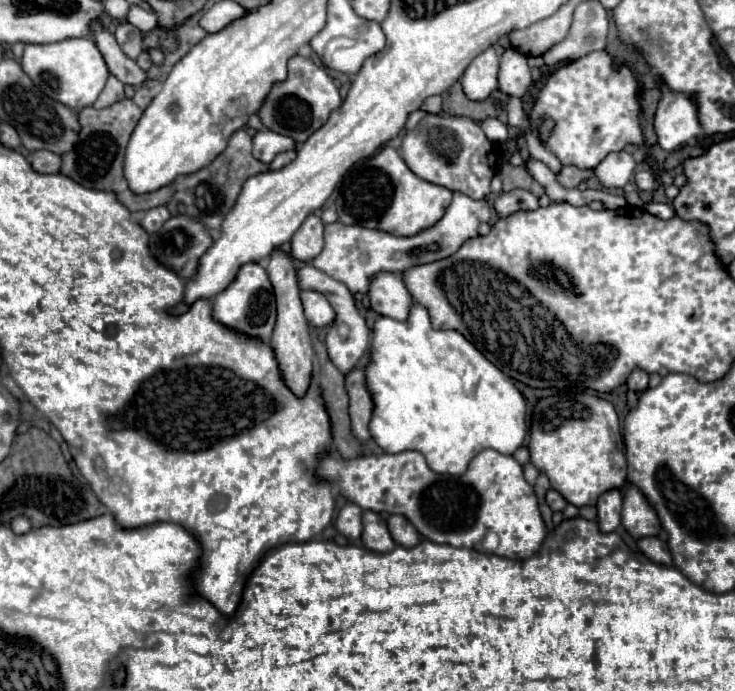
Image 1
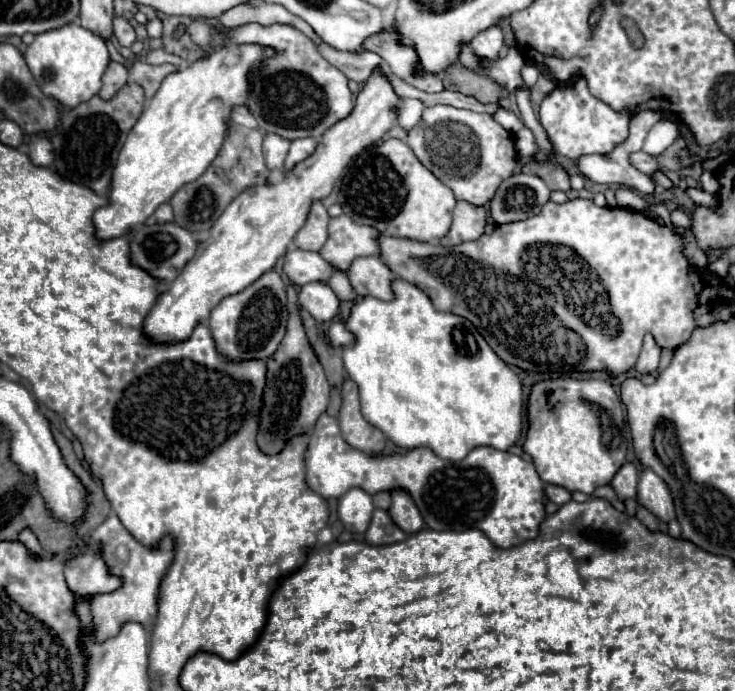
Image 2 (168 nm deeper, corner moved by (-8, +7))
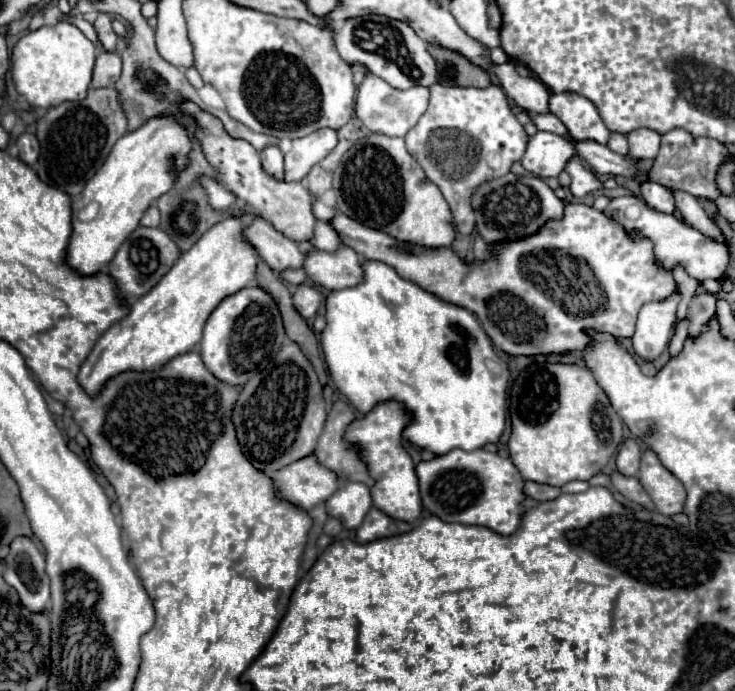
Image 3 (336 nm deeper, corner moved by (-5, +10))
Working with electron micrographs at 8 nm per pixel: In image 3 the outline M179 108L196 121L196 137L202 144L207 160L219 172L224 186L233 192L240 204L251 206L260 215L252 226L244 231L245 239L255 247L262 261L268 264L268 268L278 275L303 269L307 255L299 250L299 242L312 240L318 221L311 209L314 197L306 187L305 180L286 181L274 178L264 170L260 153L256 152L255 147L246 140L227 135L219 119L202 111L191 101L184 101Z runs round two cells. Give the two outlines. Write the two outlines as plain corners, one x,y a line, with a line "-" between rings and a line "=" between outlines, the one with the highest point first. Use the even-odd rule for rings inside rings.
184,101
179,108
196,121
196,137
202,144
207,160
219,172
224,186
233,192
240,204
251,206
260,217
270,222
275,230
281,232
288,240
298,243
310,242
318,220
311,209
314,197
306,187
305,180
286,181
274,178
264,170
260,153
256,152
255,147
248,144
246,140
231,138
227,135
219,119
202,111
191,101
=
263,217
257,218
252,226
244,231
244,236
249,244
255,247
262,261
268,264
268,268
278,275
303,269
307,255
299,250
299,243
288,240

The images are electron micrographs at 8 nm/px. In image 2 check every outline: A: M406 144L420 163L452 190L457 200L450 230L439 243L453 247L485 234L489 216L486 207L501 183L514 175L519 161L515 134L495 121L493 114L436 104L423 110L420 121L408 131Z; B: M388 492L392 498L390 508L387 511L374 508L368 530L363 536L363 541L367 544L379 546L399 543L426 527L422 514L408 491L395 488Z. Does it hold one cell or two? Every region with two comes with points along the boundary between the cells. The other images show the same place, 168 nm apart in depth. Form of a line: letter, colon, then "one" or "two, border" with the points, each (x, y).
A: two, border (457, 201), (465, 200), (476, 206), (485, 207)
B: two, border (387, 511), (392, 520), (407, 535)

